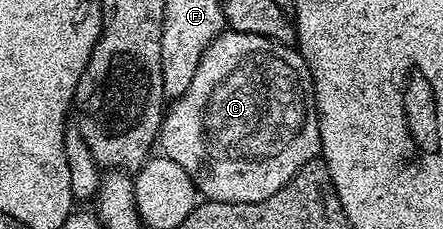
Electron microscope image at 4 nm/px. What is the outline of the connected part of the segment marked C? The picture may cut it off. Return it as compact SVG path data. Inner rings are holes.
M224 30L205 50L205 54L197 66L197 74L193 74L193 82L189 82L189 90L185 90L185 94L178 96L172 104L175 105L172 108L170 105L163 113L163 124L159 128L157 144L162 155L177 162L185 170L185 173L189 174L200 197L217 202L261 202L265 198L269 198L269 194L277 194L277 190L281 190L281 186L285 186L285 182L289 182L293 178L293 174L297 174L297 170L301 170L301 166L305 166L305 162L314 160L320 155L319 115L315 105L315 87L311 81L309 66L303 55L299 53L298 47L278 44L261 34Z

